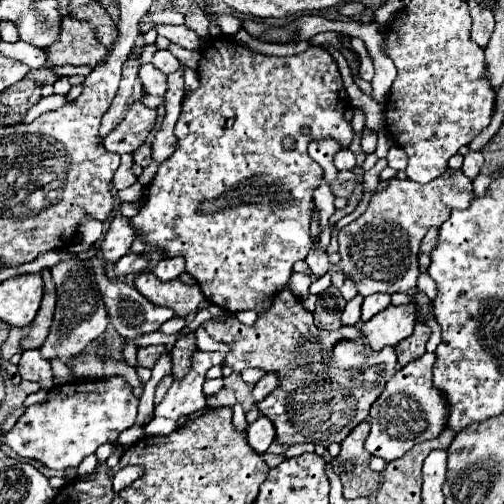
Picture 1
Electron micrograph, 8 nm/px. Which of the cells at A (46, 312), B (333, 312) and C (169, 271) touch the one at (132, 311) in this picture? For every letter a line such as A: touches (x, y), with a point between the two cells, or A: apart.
A: apart
B: apart
C: apart

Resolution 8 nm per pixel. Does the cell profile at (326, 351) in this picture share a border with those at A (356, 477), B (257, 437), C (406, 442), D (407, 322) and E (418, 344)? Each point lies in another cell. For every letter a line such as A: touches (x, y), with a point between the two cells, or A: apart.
A: touches (353, 428)
B: touches (270, 422)
C: touches (380, 393)
D: touches (381, 350)
E: touches (396, 354)

